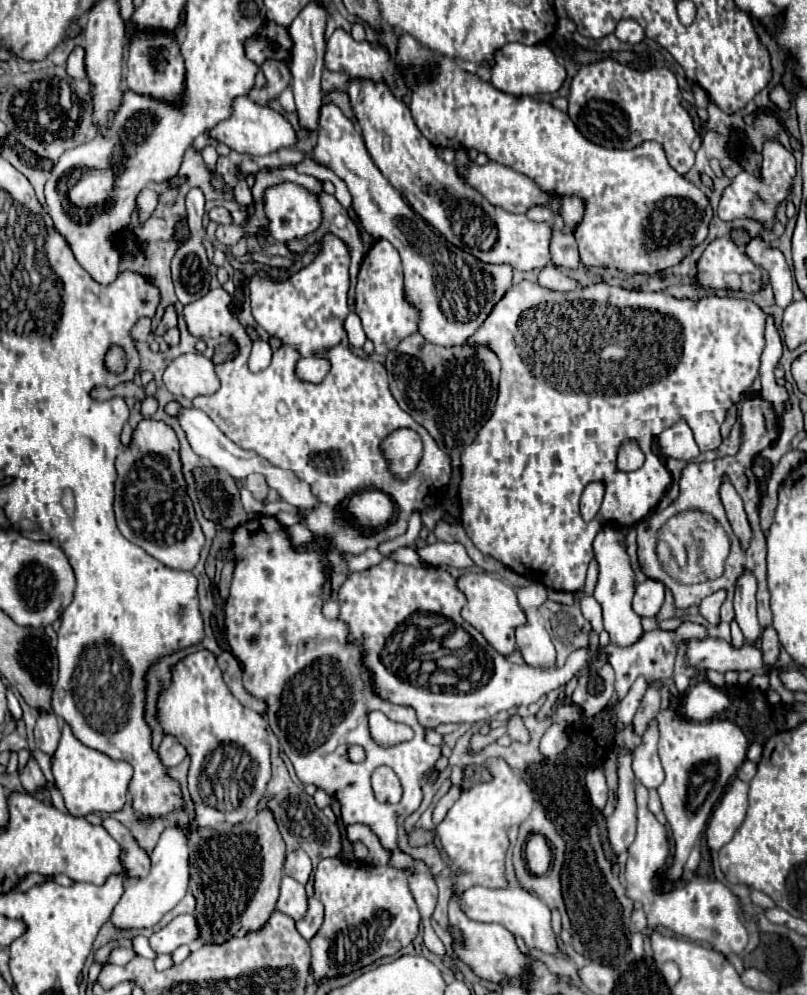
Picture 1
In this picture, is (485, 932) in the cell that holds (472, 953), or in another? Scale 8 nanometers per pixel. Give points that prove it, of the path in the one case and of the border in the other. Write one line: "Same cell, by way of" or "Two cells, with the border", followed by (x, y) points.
Same cell, by way of (480, 949)

